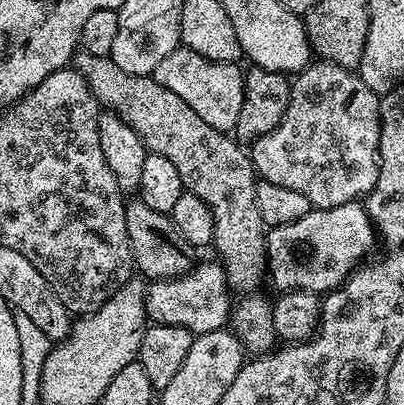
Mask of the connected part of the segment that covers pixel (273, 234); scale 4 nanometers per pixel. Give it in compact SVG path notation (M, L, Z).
M350 201L341 207L328 209L311 208L301 219L293 223L277 225L266 230L267 234L267 273L269 281L276 285L276 290L300 289L326 295L333 289L338 289L357 266L364 260L363 257L371 248L377 245L377 230L371 223L371 217L366 208L359 201Z

